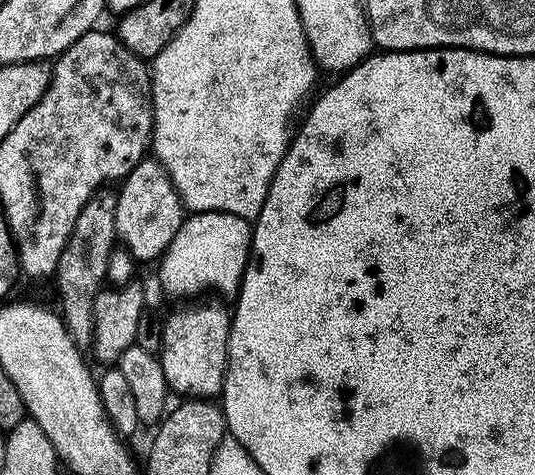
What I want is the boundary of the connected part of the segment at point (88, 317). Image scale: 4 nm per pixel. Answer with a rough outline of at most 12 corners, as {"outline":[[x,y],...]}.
{"outline":[[118,193],[81,208],[57,260],[58,309],[75,345],[91,345],[93,300],[117,246]]}

